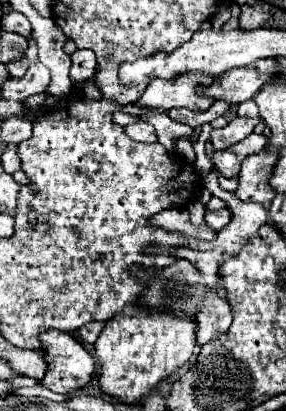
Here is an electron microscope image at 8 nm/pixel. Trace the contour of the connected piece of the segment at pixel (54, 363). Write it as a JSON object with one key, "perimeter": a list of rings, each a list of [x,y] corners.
{"perimeter":[[[49,330],[41,334],[47,356],[47,374],[41,384],[53,392],[69,394],[79,388],[87,388],[95,374],[95,362],[91,354],[77,342],[73,334]]]}

